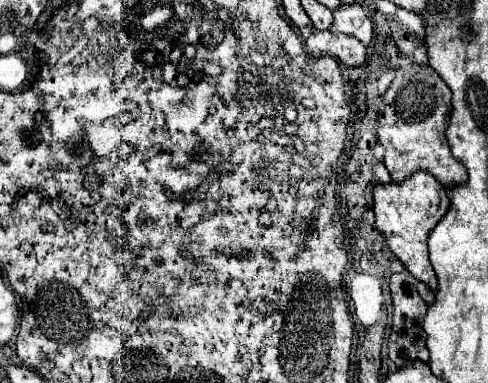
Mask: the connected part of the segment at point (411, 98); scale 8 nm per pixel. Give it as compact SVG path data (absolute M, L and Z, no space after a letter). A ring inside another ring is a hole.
M411 63L395 71L395 79L381 97L381 109L377 117L379 141L385 147L383 163L389 169L393 181L403 181L413 171L423 169L429 171L445 187L465 183L467 171L463 163L459 163L451 155L449 143L445 139L449 113L451 113L451 91L429 65Z

